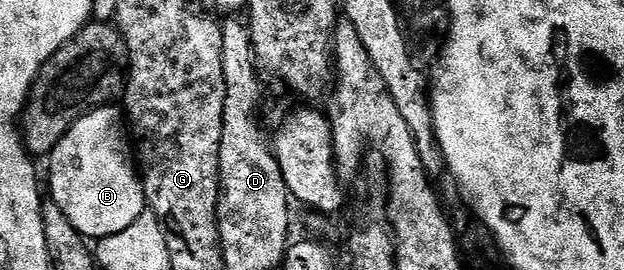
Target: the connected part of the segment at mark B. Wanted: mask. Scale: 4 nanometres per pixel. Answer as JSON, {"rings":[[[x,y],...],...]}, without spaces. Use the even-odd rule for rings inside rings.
{"rings":[[[106,106],[96,108],[81,116],[67,130],[67,134],[60,140],[47,157],[49,163],[48,195],[67,214],[71,226],[79,230],[87,238],[94,241],[102,240],[104,236],[119,234],[135,222],[142,212],[146,211],[145,187],[141,184],[141,173],[135,159],[135,148],[131,143],[131,133],[127,127],[127,117],[120,107]]]}

